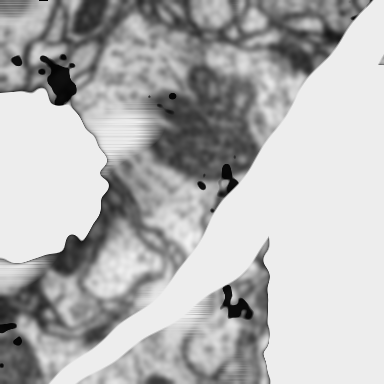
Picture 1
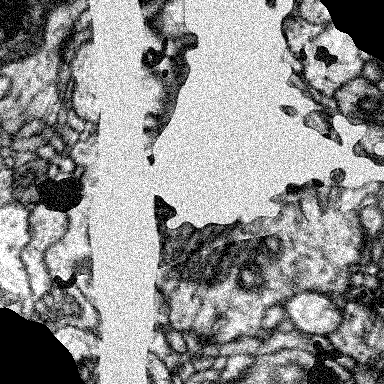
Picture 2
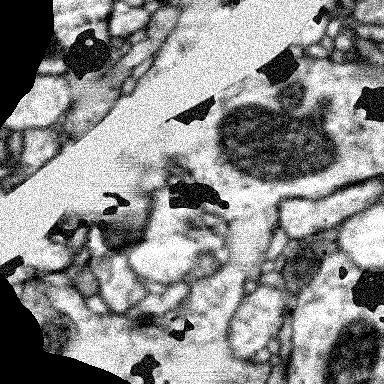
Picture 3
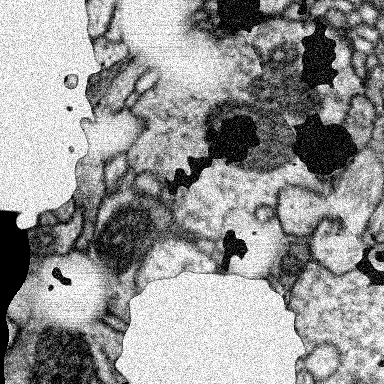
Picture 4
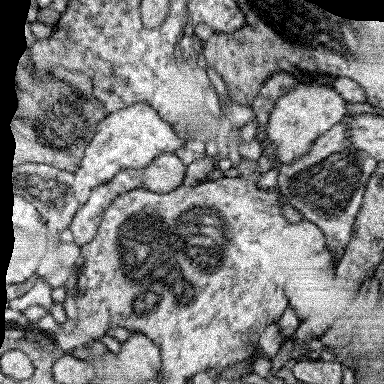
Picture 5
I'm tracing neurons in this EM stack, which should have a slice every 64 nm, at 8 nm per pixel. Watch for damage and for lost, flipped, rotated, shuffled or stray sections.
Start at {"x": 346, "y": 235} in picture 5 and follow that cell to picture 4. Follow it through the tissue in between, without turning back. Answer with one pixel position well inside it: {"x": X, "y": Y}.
{"x": 122, "y": 228}

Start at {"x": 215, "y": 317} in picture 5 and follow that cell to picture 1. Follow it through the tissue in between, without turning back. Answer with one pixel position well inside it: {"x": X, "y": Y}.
{"x": 158, "y": 93}

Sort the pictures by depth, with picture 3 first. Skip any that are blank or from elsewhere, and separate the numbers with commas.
3, 1, 4, 2, 5

